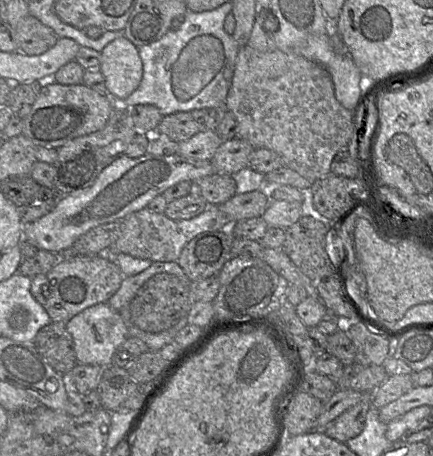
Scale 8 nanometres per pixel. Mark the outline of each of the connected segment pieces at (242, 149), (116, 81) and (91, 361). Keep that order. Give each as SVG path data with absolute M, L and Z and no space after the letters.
M242 138L224 140L210 160L215 173L231 175L249 167L249 156L253 150L254 147Z
M126 37L109 42L100 51L99 70L106 82L107 94L123 101L139 86L143 64L138 48Z
M99 303L86 308L69 320L65 327L73 338L77 364L83 365L95 365L102 368L112 365L112 358L117 348L128 337L128 329L120 313L108 303Z

